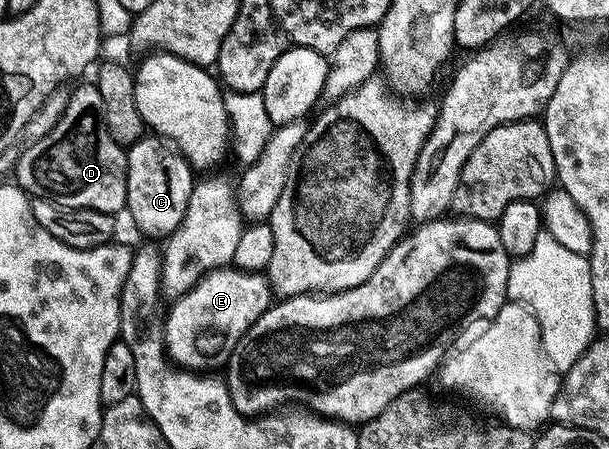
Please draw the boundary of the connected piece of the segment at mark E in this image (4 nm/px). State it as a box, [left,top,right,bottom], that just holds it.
[164,267,272,373]

